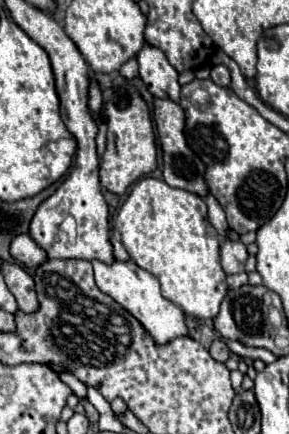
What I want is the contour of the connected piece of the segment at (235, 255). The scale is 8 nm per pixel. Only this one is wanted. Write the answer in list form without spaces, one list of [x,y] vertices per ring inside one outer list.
[[[230,239],[222,241],[220,245],[220,263],[222,269],[228,275],[230,273],[242,273],[246,259],[248,259],[248,251],[246,251],[246,245],[242,241],[230,241]]]

